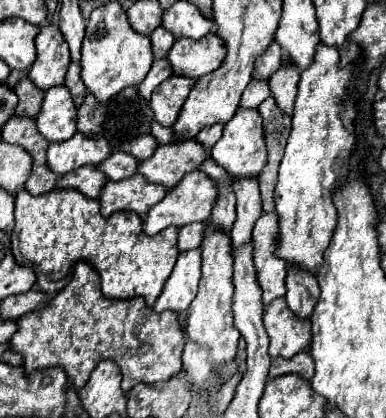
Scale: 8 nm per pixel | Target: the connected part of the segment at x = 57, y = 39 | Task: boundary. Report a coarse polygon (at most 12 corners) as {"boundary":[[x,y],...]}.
{"boundary":[[56,25],[36,37],[28,77],[42,91],[64,85],[70,51]]}

